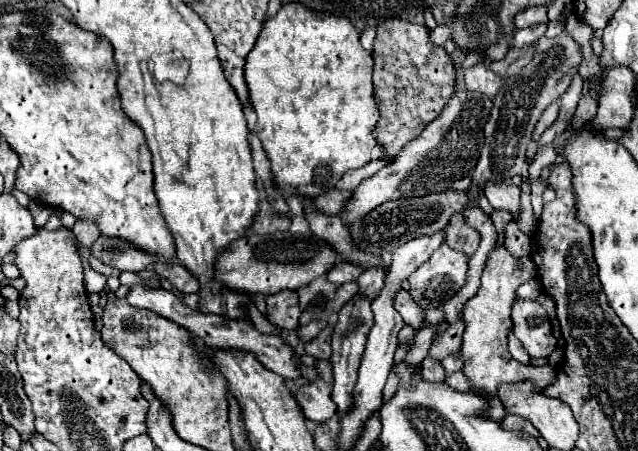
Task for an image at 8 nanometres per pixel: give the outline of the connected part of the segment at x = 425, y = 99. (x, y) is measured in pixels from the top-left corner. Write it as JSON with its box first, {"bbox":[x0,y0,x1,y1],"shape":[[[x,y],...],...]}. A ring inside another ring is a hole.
{"bbox":[373,18,455,162],"shape":[[[397,18],[379,24],[373,56],[373,84],[381,102],[381,118],[373,130],[373,136],[391,162],[403,144],[415,140],[423,128],[441,114],[449,96],[455,92],[455,66],[443,46],[429,40],[427,26]]]}

